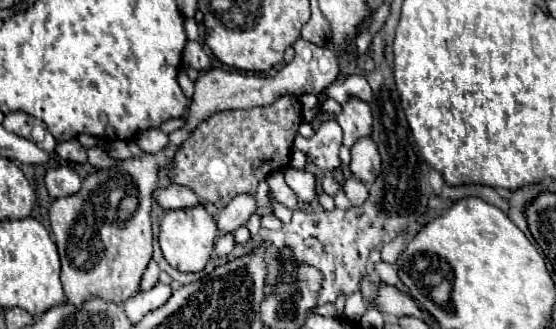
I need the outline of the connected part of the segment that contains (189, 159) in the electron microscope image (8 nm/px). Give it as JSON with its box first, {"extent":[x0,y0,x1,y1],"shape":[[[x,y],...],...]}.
{"extent":[167,94,301,208],"shape":[[[289,94],[263,108],[217,112],[201,122],[177,150],[175,160],[167,168],[169,178],[175,184],[191,188],[201,200],[215,208],[227,206],[237,194],[253,196],[261,180],[265,180],[271,172],[279,172],[289,166],[293,140],[301,122],[301,102],[297,96]]]}

